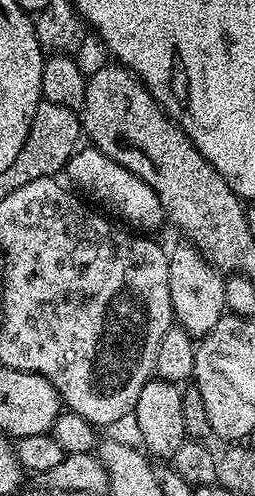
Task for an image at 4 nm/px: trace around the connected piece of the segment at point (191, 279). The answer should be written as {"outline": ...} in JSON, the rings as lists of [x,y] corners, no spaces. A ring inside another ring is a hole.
{"outline":[[[184,246],[169,251],[169,284],[173,317],[188,335],[204,337],[211,333],[211,329],[219,324],[221,316],[226,314],[226,276],[209,263],[196,247]]]}

